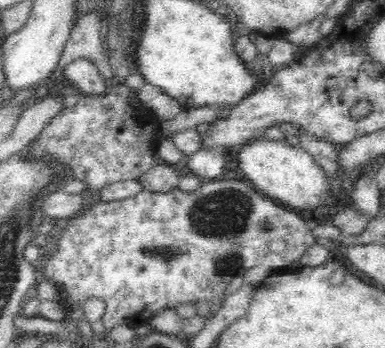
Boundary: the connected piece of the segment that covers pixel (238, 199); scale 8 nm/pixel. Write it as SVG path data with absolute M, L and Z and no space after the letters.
M207 180L191 192L183 192L181 189L173 189L167 193L155 193L149 190L141 191L129 199L119 201L101 201L93 207L89 207L84 215L67 220L66 227L63 229L63 235L58 243L58 249L54 254L49 254L47 261L43 262L45 279L51 281L59 291L65 291L71 297L71 303L67 305L69 309L75 303L85 303L89 299L103 299L106 309L102 315L102 323L106 330L110 330L116 325L128 325L129 327L139 327L139 325L149 324L154 314L163 308L174 307L185 303L210 303L217 306L224 297L225 289L231 283L233 277L243 276L245 271L256 265L265 265L270 268L282 268L291 265L293 262L300 261L309 247L316 245L317 235L311 228L305 226L305 223L295 215L294 211L287 211L281 207L275 200L267 199L265 195L253 191L247 183L243 181Z

